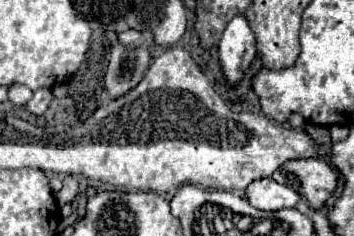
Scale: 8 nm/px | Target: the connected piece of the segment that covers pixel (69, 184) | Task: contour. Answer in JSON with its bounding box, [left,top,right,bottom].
[55,176,79,204]

